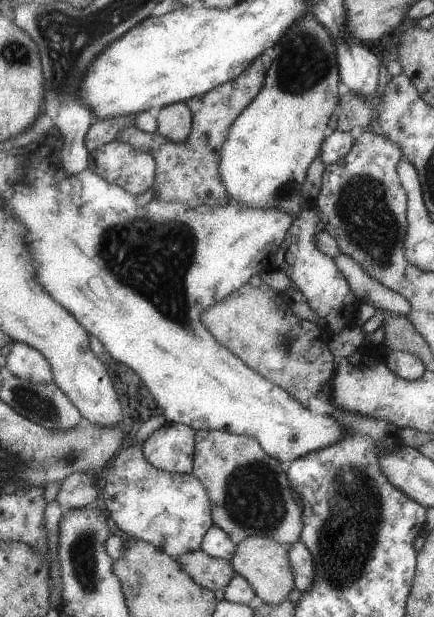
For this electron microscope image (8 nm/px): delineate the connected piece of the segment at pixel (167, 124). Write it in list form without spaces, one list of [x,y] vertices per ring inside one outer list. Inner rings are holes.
[[[185,102],[166,105],[156,111],[156,132],[162,142],[181,145],[192,122],[192,115]]]

